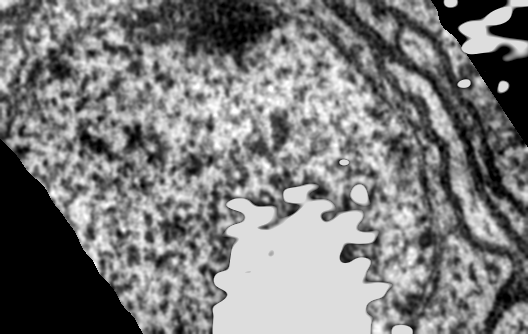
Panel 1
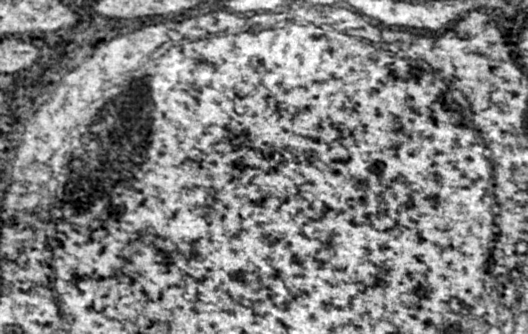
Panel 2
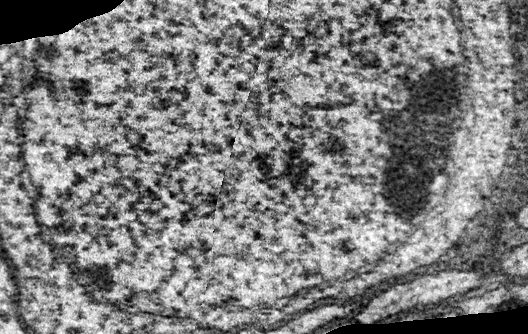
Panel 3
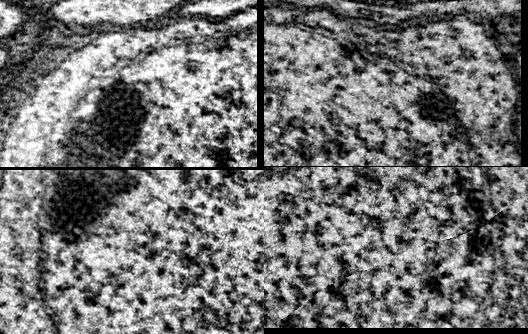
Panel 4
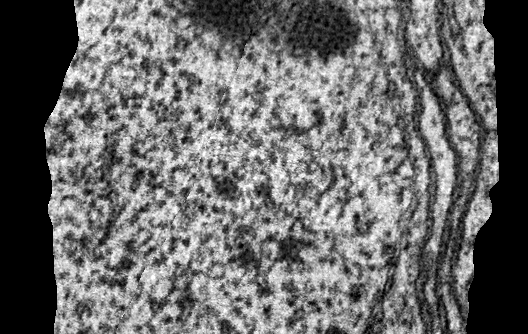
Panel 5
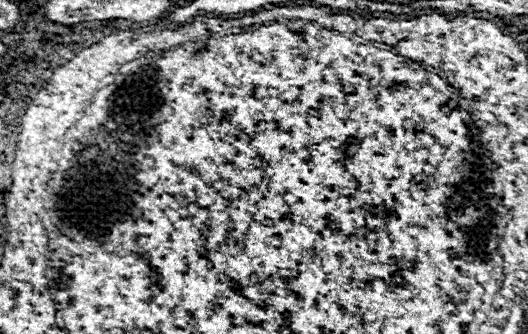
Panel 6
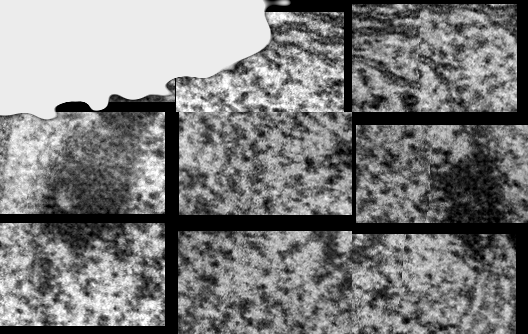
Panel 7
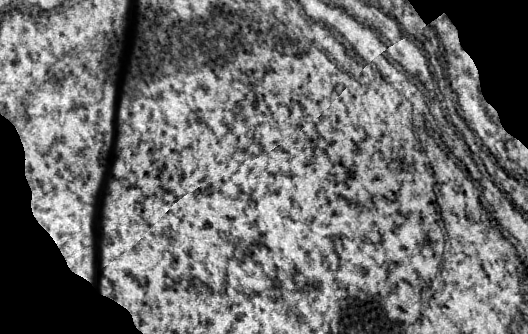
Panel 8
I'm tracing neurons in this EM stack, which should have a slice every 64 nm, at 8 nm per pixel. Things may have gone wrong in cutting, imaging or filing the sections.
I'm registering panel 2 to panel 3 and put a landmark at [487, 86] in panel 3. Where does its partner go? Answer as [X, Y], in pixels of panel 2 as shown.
[33, 192]

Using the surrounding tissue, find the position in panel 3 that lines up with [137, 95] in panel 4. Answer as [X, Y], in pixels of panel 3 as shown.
[391, 208]

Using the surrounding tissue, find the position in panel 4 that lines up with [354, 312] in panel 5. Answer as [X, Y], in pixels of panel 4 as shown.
[406, 88]

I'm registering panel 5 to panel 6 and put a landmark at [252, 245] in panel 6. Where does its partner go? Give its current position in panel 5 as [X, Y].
[183, 166]

